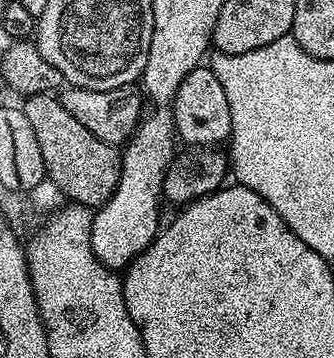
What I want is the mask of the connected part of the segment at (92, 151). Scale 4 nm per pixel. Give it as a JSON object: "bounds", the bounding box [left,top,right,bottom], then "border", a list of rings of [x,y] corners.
{"bounds":[23,93,121,211],"border":[[[40,93],[24,98],[23,108],[31,131],[39,141],[39,155],[43,155],[43,167],[48,180],[55,183],[66,202],[84,205],[93,211],[105,205],[115,191],[121,174],[121,153],[114,146],[103,143],[79,119],[74,119],[56,96]]]}

